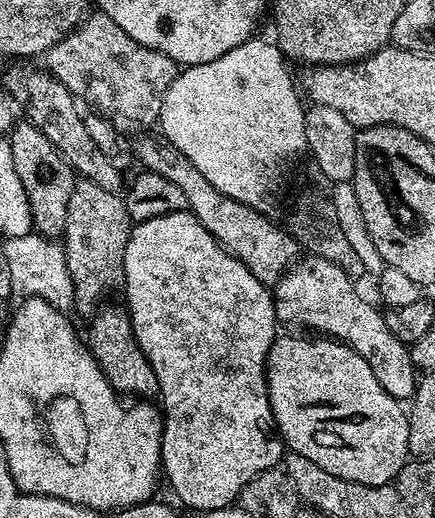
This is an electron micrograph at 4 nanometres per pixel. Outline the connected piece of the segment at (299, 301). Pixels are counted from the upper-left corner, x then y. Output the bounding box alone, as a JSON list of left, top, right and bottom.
[274,254,418,402]

